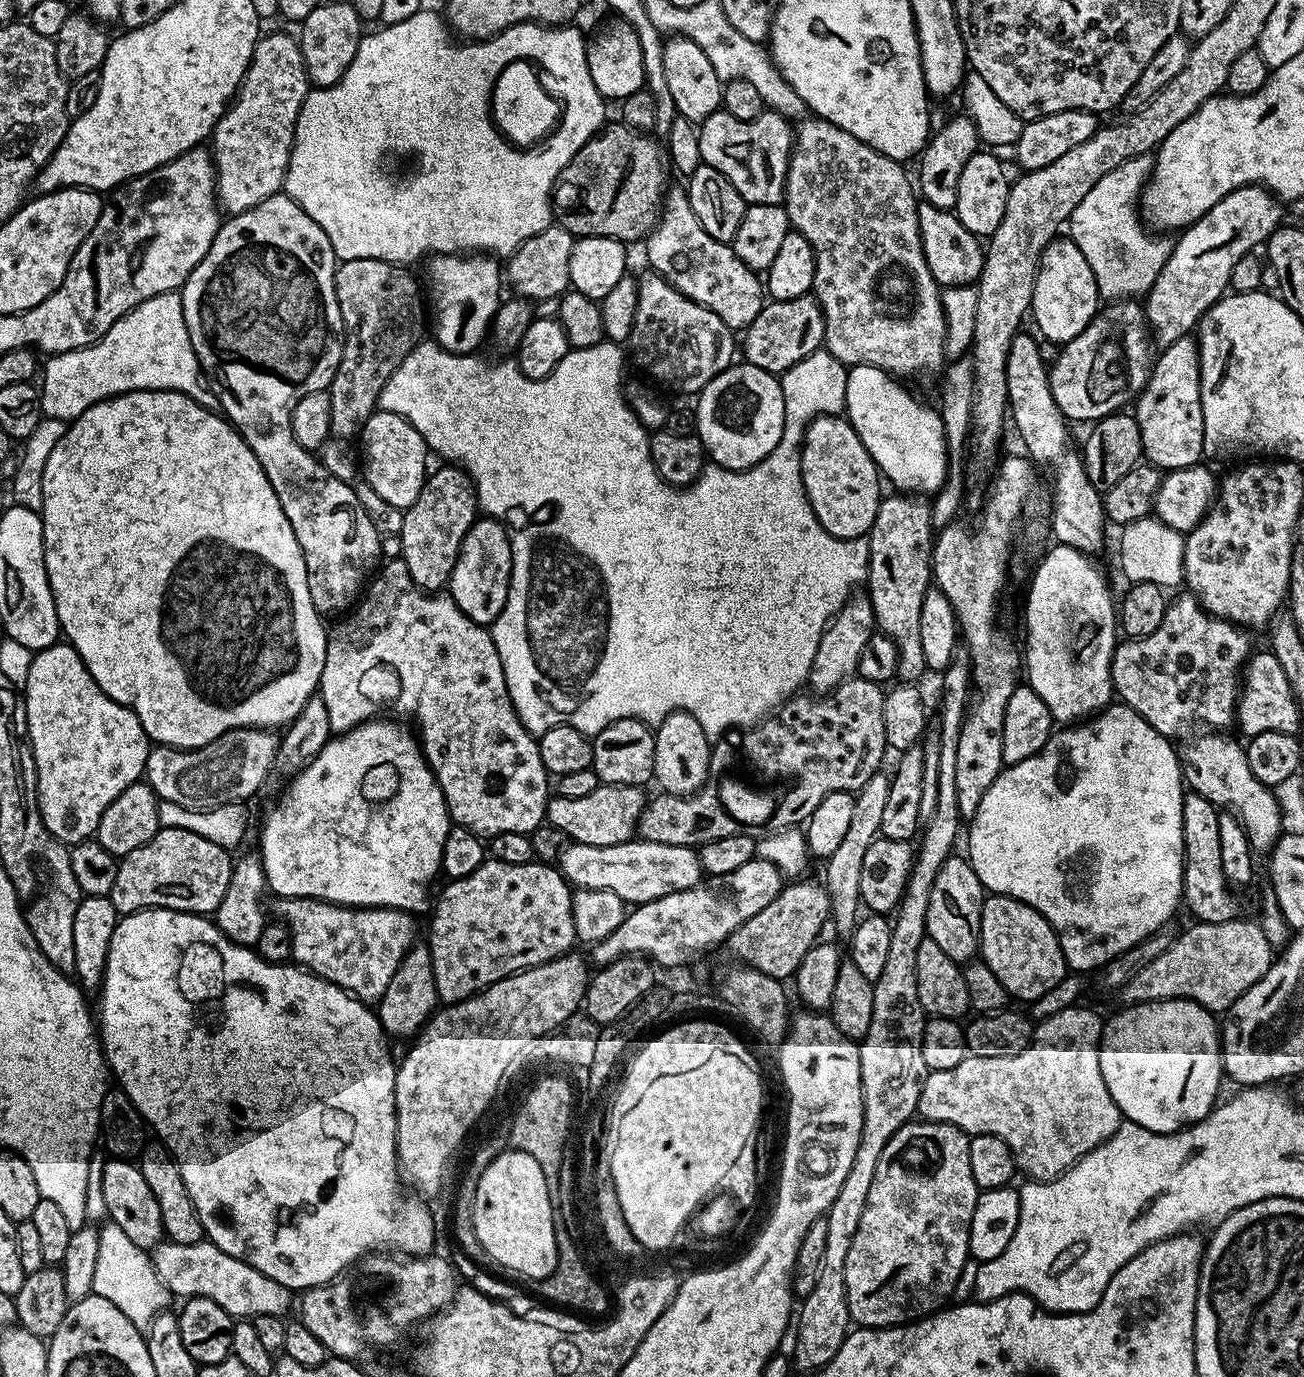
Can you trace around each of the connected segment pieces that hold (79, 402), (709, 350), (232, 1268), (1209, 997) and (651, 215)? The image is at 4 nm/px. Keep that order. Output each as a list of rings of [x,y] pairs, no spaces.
[[[167,292],[158,294],[127,312],[100,340],[95,340],[90,346],[70,350],[69,352],[57,352],[49,355],[48,360],[43,361],[42,376],[44,372],[44,384],[40,389],[40,410],[45,417],[53,420],[71,422],[77,420],[90,406],[94,406],[99,400],[105,400],[111,396],[117,396],[123,392],[134,390],[170,390],[171,392],[184,392],[194,402],[198,402],[211,412],[220,412],[218,398],[208,389],[208,381],[204,379],[204,371],[200,369],[198,358],[194,354],[194,346],[190,342],[190,334],[186,330],[186,318],[182,310],[182,298],[180,292]]]
[[[647,274],[638,280],[638,310],[634,310],[634,326],[630,330],[626,344],[630,349],[630,356],[636,359],[636,364],[644,372],[649,372],[660,384],[668,388],[677,388],[680,392],[698,394],[719,372],[725,372],[732,367],[734,357],[732,351],[737,351],[738,344],[732,341],[733,329],[718,318],[706,306],[686,298],[674,286],[667,284],[660,276]]]
[[[207,1238],[199,1240],[194,1246],[161,1242],[156,1245],[151,1258],[158,1278],[173,1297],[210,1298],[210,1302],[218,1302],[218,1306],[234,1318],[280,1316],[291,1304],[293,1307],[293,1289],[274,1282],[274,1278],[266,1278],[266,1274],[254,1270],[252,1264],[226,1254],[226,1250]]]
[[[1237,918],[1230,922],[1213,924],[1192,922],[1185,932],[1177,935],[1172,947],[1162,950],[1162,954],[1158,954],[1154,962],[1148,963],[1139,974],[1134,974],[1134,978],[1130,978],[1120,987],[1118,996],[1121,1005],[1149,1004],[1159,1000],[1192,1000],[1213,1014],[1227,1013],[1232,1004],[1238,1002],[1238,998],[1242,998],[1242,994],[1246,994],[1246,990],[1250,990],[1250,986],[1254,986],[1254,982],[1262,978],[1262,974],[1266,974],[1274,959],[1272,944],[1260,929],[1259,923],[1255,919],[1244,919]]]
[[[605,123],[591,136],[572,155],[552,186],[552,219],[574,238],[609,236],[621,242],[643,241],[662,211],[664,179],[670,176],[665,149],[661,145],[659,148],[649,133],[615,123]]]

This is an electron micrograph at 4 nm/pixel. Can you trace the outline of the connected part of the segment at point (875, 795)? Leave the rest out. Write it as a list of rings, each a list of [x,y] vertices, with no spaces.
[[[877,774],[868,779],[855,793],[854,814],[850,818],[850,830],[846,830],[846,838],[842,838],[842,846],[834,850],[834,854],[827,857],[828,880],[826,887],[832,897],[832,910],[830,913],[831,923],[836,923],[836,928],[843,934],[851,933],[856,927],[858,913],[856,908],[861,907],[860,887],[858,878],[862,878],[862,858],[866,855],[866,850],[880,836],[880,826],[882,824],[882,809],[886,806],[886,794],[888,793],[889,777],[884,774]]]

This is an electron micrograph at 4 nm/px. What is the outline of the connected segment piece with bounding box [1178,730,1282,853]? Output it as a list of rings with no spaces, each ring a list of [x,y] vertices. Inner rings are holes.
[[[1208,730],[1203,734],[1205,736],[1193,735],[1181,743],[1184,745],[1179,745],[1180,775],[1185,785],[1216,805],[1217,809],[1227,810],[1237,816],[1253,849],[1257,853],[1267,853],[1282,835],[1277,793],[1254,778],[1243,743],[1239,744],[1231,740],[1228,734],[1216,730]]]

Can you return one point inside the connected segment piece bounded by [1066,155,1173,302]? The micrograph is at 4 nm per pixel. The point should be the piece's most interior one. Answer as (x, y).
(1126, 261)

